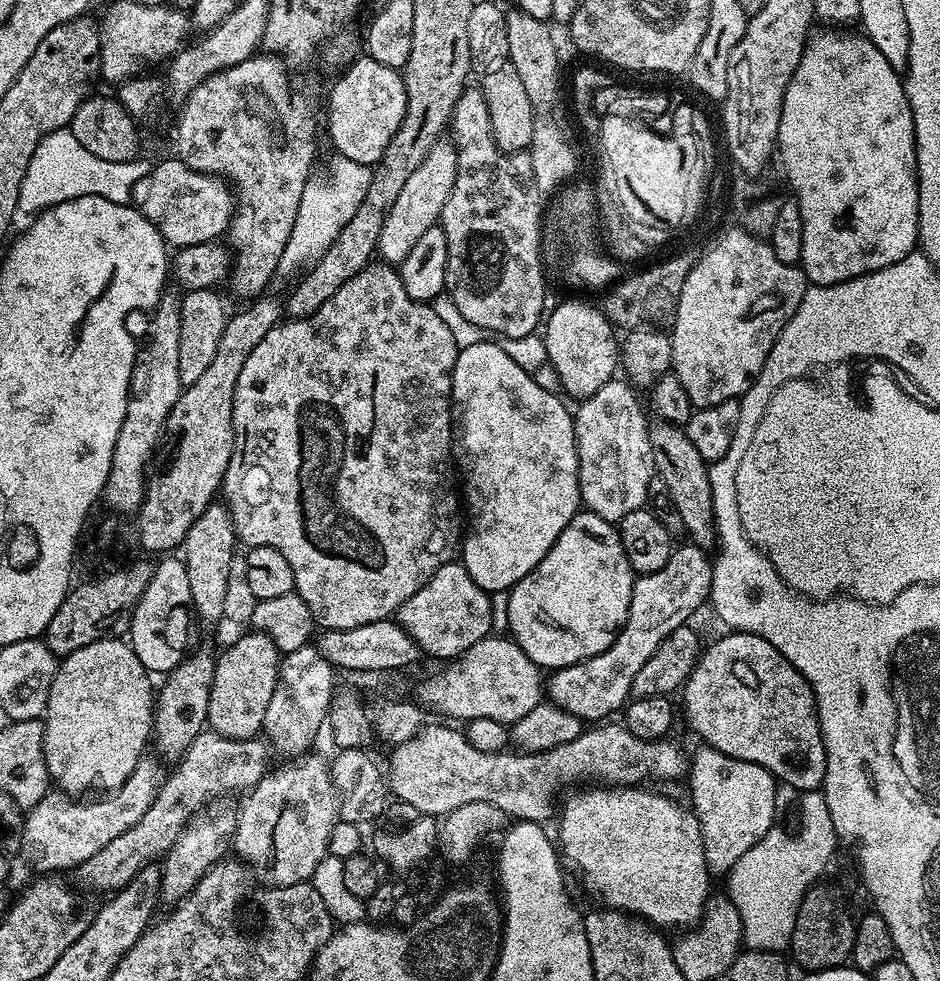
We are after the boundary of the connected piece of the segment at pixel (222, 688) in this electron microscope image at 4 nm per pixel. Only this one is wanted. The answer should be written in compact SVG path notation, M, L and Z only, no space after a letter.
M248 630L224 653L216 656L216 669L210 686L207 727L211 731L235 740L251 740L263 729L266 706L274 695L280 673L282 653L265 632Z

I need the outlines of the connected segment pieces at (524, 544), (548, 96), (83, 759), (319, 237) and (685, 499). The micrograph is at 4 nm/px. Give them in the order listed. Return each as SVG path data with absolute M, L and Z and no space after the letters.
M491 339L482 340L477 345L467 346L466 349L459 349L456 353L454 370L452 371L452 403L454 405L454 420L458 425L458 431L454 436L454 464L462 477L462 492L468 495L468 516L466 512L466 535L462 540L462 563L470 578L482 586L482 590L489 594L507 593L558 542L558 534L568 528L568 523L581 511L582 501L580 499L580 483L578 482L578 450L576 449L576 422L573 413L568 412L568 408L551 392L548 388L543 388L536 381L537 377L531 372L527 372L521 366L518 366L513 359L502 350L499 343Z
M519 10L505 11L504 18L508 63L518 70L518 78L522 78L526 94L530 94L533 109L537 113L548 114L560 100L560 56L556 53L556 40L552 37L553 25Z
M109 638L90 642L90 646L82 646L82 650L74 650L74 654L63 657L57 663L54 682L50 682L50 694L48 695L48 707L44 709L42 723L44 725L44 757L48 767L49 777L54 781L55 787L59 791L69 794L88 794L91 788L100 788L96 790L115 790L120 788L130 774L138 766L138 762L145 755L144 747L149 747L150 737L152 736L152 717L154 715L154 684L152 688L153 677L144 668L142 662L138 660L132 645L124 638Z
M339 163L330 165L325 176L309 175L306 190L302 190L302 203L298 205L298 218L294 218L294 230L290 230L290 242L286 242L286 250L280 259L281 269L303 269L316 264L318 258L330 250L342 226L346 226L348 217L354 214L354 210L358 210L362 198L366 198L372 168L366 164Z
M653 419L648 426L650 450L654 454L656 475L666 482L666 490L684 523L687 539L705 550L716 544L716 519L712 510L712 491L708 477L709 465L698 454L698 449L690 443L679 424Z

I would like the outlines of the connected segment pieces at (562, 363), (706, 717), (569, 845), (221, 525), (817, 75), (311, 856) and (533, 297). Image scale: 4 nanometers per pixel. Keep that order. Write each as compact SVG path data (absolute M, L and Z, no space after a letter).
M568 300L549 311L542 328L547 363L556 371L560 384L576 402L590 398L618 372L620 344L617 329L604 317L603 311L580 300Z
M729 631L728 636L724 636L721 640L716 640L712 645L705 647L700 655L696 657L696 665L692 668L692 673L688 675L688 681L685 682L682 689L684 695L684 712L682 708L682 716L688 719L688 724L701 736L703 743L710 748L722 750L722 754L730 754L730 758L738 758L742 762L754 762L757 769L763 770L775 776L781 785L789 784L792 788L797 788L797 793L817 791L824 783L824 775L826 774L826 754L824 753L824 743L822 742L822 734L820 733L820 719L816 713L816 695L812 692L812 687L806 682L806 678L797 668L780 653L774 646L770 646L770 642L766 642L766 638L762 638L758 634L750 634L749 632Z
M588 786L573 791L576 793L565 802L564 809L563 804L559 809L558 851L567 863L569 860L578 871L584 872L580 880L585 890L601 900L605 909L619 909L630 917L647 921L657 930L688 930L700 923L714 892L714 877L708 872L703 853L702 830L691 807L683 808L678 801L646 789L644 786Z
M214 502L206 510L202 510L202 518L198 518L194 526L190 526L190 534L186 534L182 545L182 559L190 580L191 607L195 615L200 615L208 624L224 620L222 601L226 599L230 562L237 555L238 541L228 509L223 503Z
M820 30L817 34L809 35L805 45L804 53L800 55L798 66L794 70L794 74L790 78L790 82L786 86L786 94L782 102L782 118L780 119L780 138L778 141L778 160L784 163L784 172L788 175L788 180L792 183L791 195L798 202L800 213L802 214L802 254L800 255L799 267L803 268L805 276L808 277L809 285L819 286L822 284L844 284L847 280L854 280L860 275L868 275L871 272L878 271L879 268L886 266L894 266L894 262L898 262L902 258L906 258L917 247L918 244L918 190L920 189L920 179L916 176L916 135L914 134L914 118L910 110L910 102L904 93L904 81L901 73L895 72L890 66L890 62L886 62L886 58L882 58L878 46L874 46L874 42L870 42L867 36L859 31L848 32L852 30Z
M305 754L295 757L285 768L269 771L243 797L244 805L238 808L234 852L254 873L259 883L269 888L311 881L318 862L329 855L328 843L334 826L340 820L340 797L332 784L329 761L320 756Z
M465 87L452 108L450 121L450 139L456 145L456 177L438 221L446 234L444 292L474 326L500 338L522 338L535 333L546 316L544 264L540 261L542 193L535 185L530 152L504 152L499 148L490 130L490 110L486 110L483 91L472 87Z

